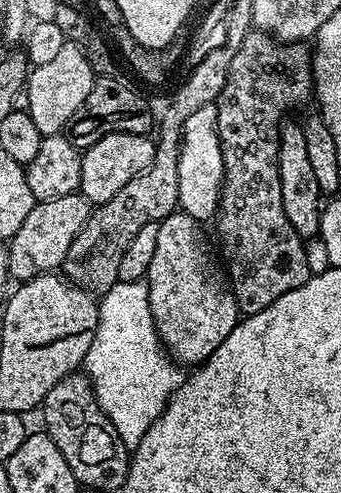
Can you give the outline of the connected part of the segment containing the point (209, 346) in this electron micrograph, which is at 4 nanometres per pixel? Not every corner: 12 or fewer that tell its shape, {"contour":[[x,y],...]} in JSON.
{"contour":[[159,221],[146,277],[163,351],[208,360],[242,316],[201,221]]}

